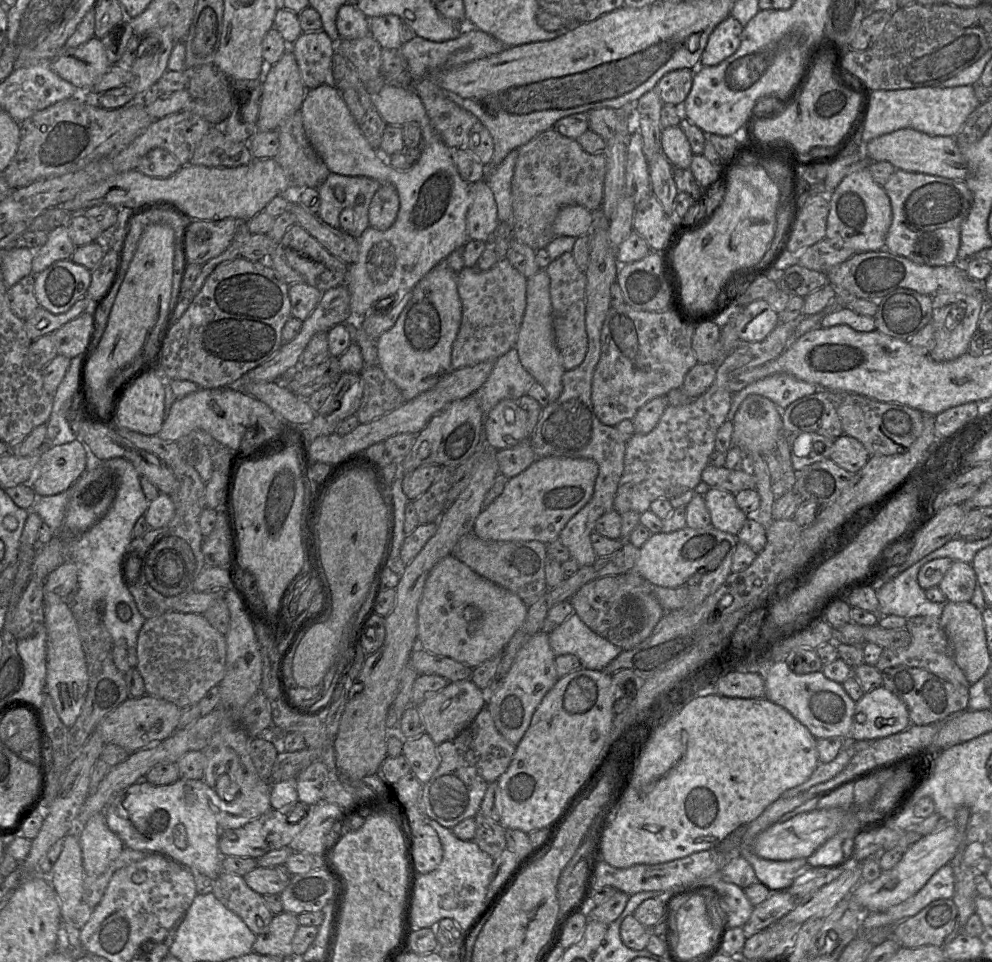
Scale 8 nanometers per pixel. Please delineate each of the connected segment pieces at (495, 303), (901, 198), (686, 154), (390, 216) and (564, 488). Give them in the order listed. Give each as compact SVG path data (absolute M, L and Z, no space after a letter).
M505 257L486 271L464 267L457 274L457 290L462 304L459 332L452 346L453 370L497 360L515 348L526 307L527 279Z
M896 169L883 188L892 208L892 224L885 248L917 264L946 266L958 263L961 224L973 204L973 194L965 181Z
M679 126L662 129L661 151L674 168L689 169L694 154Z
M381 184L369 205L369 226L380 231L389 229L396 219L398 210L397 190L391 184Z
M545 457L536 459L526 470L508 479L502 493L477 516L473 533L483 540L530 541L548 544L558 539L566 523L590 500L598 466L595 461L585 458Z

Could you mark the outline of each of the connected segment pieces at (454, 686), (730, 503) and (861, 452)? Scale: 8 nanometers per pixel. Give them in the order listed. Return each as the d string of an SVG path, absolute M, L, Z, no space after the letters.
M471 679L449 682L446 687L426 697L416 705L427 733L436 745L453 740L466 729L486 706L486 693L480 690Z
M711 488L704 495L704 500L712 526L736 536L748 516L737 505L735 495L726 490Z
M842 434L834 440L830 457L839 467L855 474L867 463L870 454L856 438Z

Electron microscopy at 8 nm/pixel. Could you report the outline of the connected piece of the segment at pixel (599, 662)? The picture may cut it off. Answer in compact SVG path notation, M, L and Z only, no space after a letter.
M575 612L549 633L549 644L555 656L573 654L579 658L583 668L596 671L602 671L622 652L620 647L593 632Z

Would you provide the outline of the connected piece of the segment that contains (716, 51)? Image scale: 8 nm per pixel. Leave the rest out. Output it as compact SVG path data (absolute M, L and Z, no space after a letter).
M732 16L720 22L711 32L701 55L702 66L715 66L733 55L740 46L743 26Z

